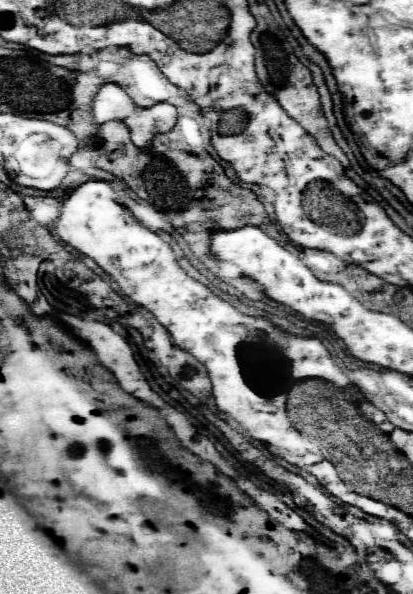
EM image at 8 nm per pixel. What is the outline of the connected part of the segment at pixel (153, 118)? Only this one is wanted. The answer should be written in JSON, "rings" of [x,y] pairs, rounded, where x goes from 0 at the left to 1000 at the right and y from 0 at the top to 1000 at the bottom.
{"rings":[[[373,177],[358,187],[324,187],[324,214],[315,214],[324,244],[358,251],[358,231],[412,221],[426,210],[426,200],[431,190],[421,177]]]}

